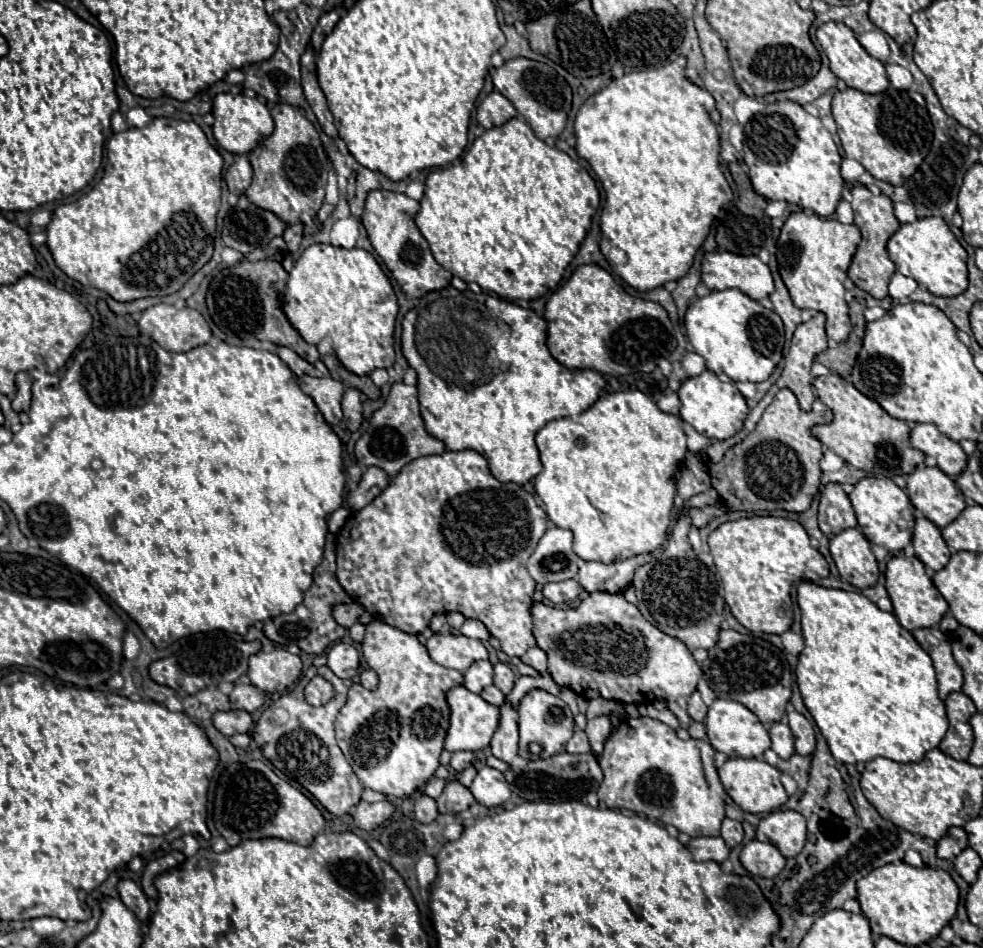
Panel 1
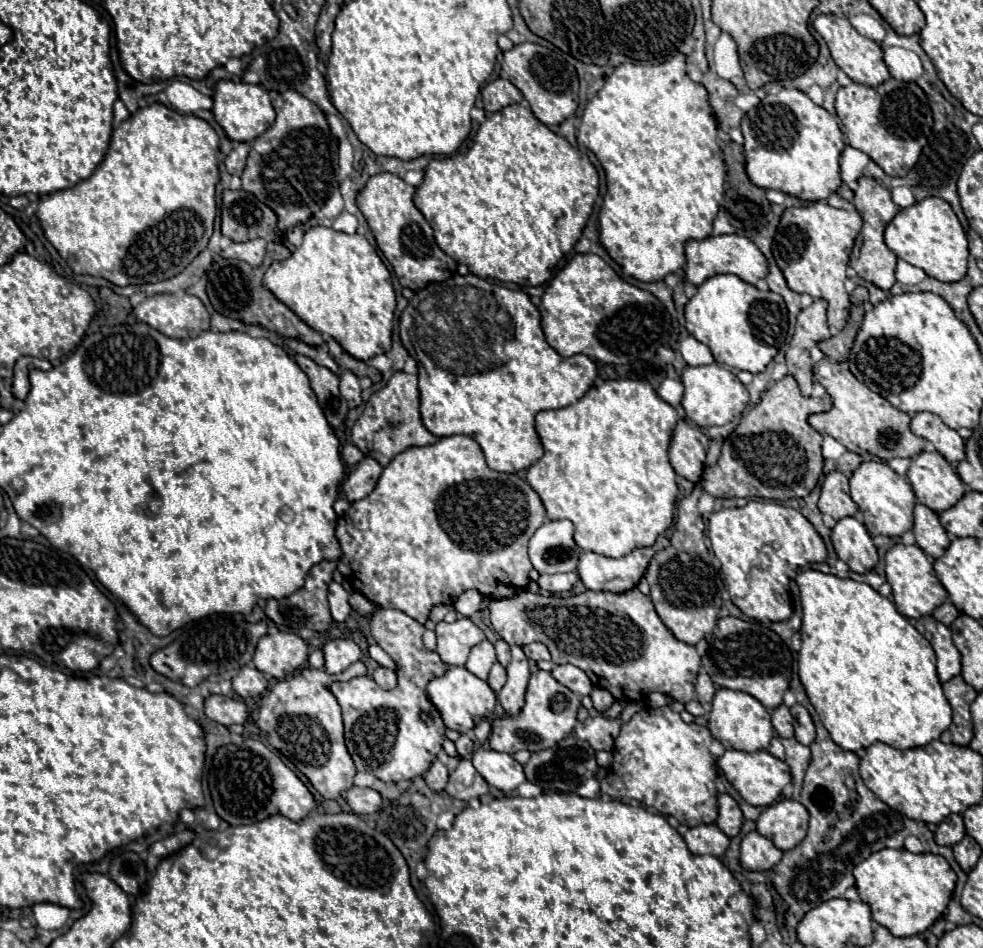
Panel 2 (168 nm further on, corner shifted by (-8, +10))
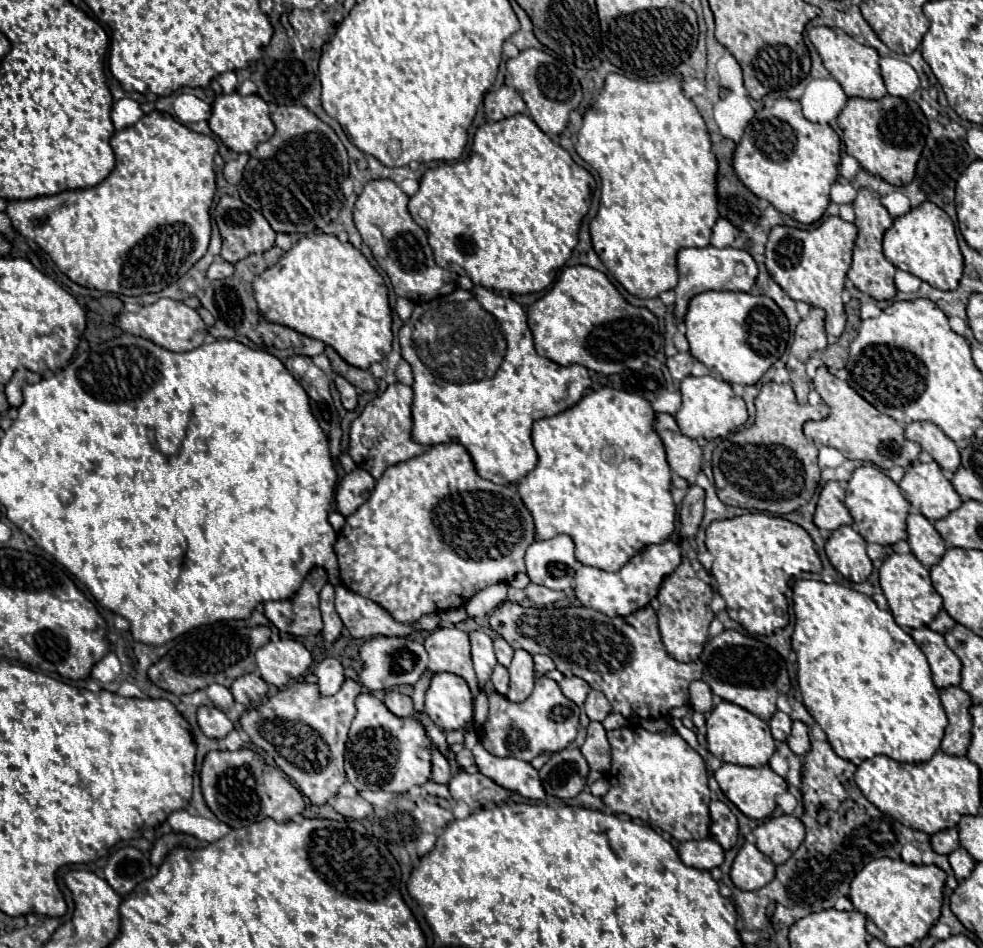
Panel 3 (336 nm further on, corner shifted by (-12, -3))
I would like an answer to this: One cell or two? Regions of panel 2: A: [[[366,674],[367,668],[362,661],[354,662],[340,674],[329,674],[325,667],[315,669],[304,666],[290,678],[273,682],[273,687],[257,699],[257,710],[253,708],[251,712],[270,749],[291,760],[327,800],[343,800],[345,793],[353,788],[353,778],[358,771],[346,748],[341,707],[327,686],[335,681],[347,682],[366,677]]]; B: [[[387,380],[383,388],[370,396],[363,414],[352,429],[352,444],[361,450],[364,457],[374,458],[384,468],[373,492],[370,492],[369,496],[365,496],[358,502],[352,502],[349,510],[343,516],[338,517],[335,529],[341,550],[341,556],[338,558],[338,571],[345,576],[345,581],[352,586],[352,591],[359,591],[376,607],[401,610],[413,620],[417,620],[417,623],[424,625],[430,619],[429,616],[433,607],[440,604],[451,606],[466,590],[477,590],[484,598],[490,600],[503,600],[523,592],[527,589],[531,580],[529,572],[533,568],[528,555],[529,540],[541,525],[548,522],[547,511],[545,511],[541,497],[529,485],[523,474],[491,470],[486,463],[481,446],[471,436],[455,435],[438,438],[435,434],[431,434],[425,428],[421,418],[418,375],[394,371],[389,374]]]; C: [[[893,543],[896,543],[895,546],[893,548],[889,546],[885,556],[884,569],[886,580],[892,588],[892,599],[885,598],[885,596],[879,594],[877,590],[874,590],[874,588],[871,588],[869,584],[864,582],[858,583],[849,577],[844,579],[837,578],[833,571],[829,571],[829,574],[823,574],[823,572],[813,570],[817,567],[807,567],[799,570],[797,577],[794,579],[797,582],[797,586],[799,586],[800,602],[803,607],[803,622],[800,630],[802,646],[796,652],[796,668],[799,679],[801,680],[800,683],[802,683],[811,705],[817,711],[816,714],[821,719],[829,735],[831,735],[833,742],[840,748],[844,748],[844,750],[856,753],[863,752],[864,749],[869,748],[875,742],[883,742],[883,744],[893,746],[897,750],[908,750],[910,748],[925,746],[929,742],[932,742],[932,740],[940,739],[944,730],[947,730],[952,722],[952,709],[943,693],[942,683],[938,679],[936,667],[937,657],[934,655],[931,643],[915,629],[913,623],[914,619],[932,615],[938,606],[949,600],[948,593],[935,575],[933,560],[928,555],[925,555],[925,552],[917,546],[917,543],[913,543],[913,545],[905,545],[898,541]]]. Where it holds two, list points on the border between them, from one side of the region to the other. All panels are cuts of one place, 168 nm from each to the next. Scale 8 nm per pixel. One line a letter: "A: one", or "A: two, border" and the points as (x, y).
A: one
B: two, border (439, 438), (430, 445), (407, 447), (384, 466)
C: two, border (892, 599), (896, 609), (912, 620)

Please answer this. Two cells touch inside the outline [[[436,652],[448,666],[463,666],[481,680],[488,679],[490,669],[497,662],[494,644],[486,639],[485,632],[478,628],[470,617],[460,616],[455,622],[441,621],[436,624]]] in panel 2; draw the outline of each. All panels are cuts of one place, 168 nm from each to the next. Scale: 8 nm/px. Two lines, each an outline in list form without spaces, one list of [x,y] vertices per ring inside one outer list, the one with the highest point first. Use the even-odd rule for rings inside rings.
[[[460,616],[450,623],[441,621],[436,626],[436,652],[448,666],[465,667],[471,648],[486,640],[485,632],[470,617]]]
[[[486,639],[471,648],[464,668],[467,668],[477,678],[487,681],[490,669],[495,662],[497,662],[497,657],[494,644]]]

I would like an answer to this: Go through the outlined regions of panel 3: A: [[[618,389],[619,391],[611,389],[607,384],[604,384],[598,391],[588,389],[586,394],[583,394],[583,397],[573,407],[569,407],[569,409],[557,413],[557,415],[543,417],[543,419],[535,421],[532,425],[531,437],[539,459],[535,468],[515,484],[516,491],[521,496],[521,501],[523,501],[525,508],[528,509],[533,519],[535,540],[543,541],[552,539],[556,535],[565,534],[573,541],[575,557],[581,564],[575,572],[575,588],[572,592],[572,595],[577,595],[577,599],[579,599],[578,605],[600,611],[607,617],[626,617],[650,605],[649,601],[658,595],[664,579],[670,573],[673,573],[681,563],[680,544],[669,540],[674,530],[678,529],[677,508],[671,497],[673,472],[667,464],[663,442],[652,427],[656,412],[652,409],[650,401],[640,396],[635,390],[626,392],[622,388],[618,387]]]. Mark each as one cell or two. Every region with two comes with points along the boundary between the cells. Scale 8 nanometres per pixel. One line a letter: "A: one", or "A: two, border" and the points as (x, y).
A: two, border (668, 540), (647, 544), (617, 570), (607, 571), (595, 566), (581, 565)

